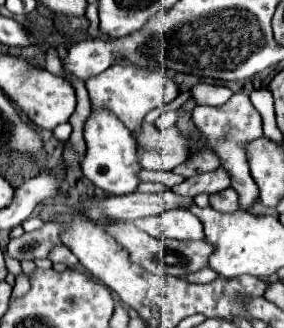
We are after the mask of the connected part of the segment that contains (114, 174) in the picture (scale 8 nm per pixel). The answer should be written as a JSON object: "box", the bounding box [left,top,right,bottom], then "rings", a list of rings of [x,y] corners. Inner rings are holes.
{"box":[83,111,139,195],"rings":[[[91,111],[89,119],[85,121],[85,143],[87,155],[83,161],[83,175],[87,175],[87,179],[109,195],[129,195],[139,189],[139,145],[129,129],[125,129],[125,125],[113,117],[113,113]]]}

